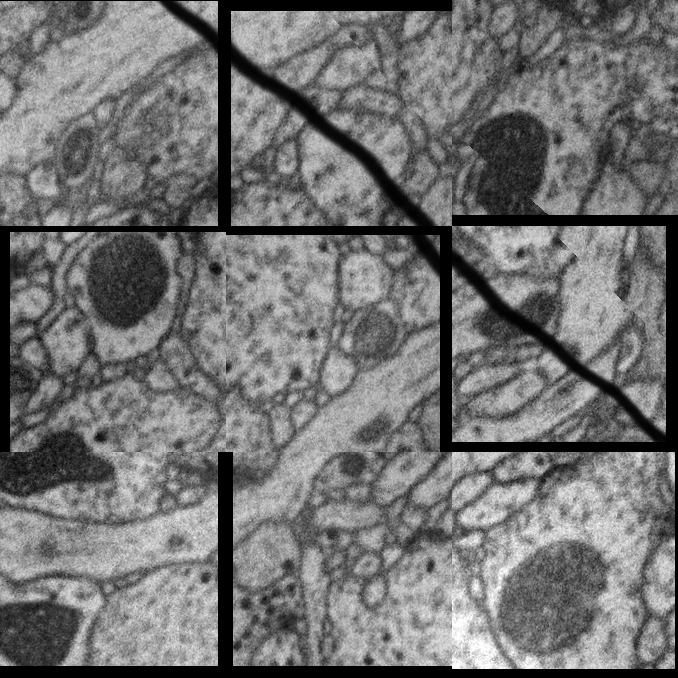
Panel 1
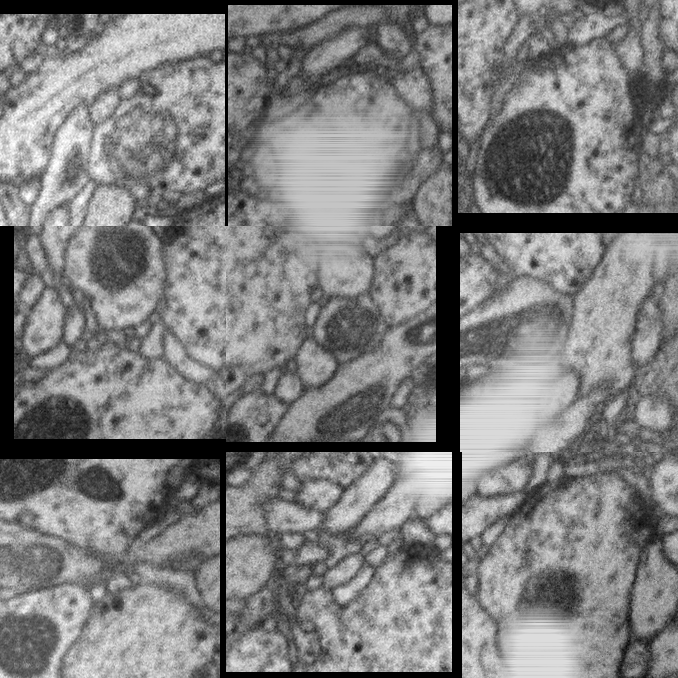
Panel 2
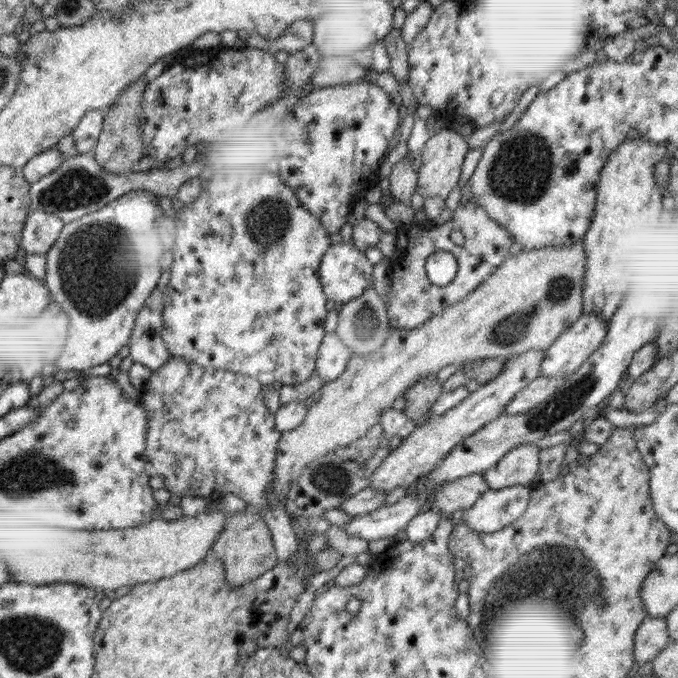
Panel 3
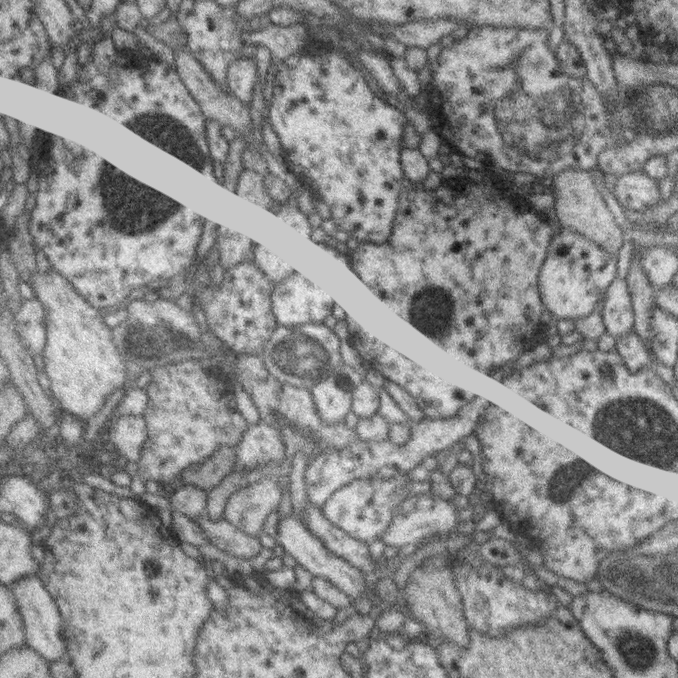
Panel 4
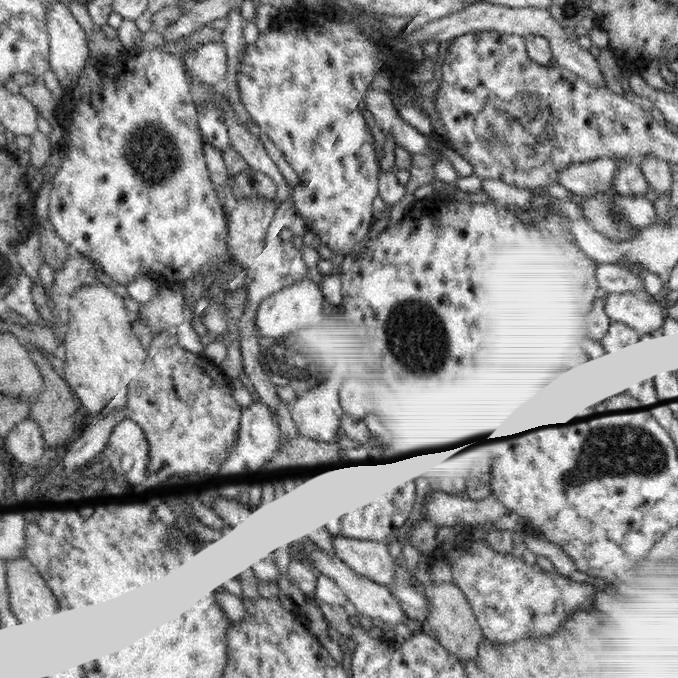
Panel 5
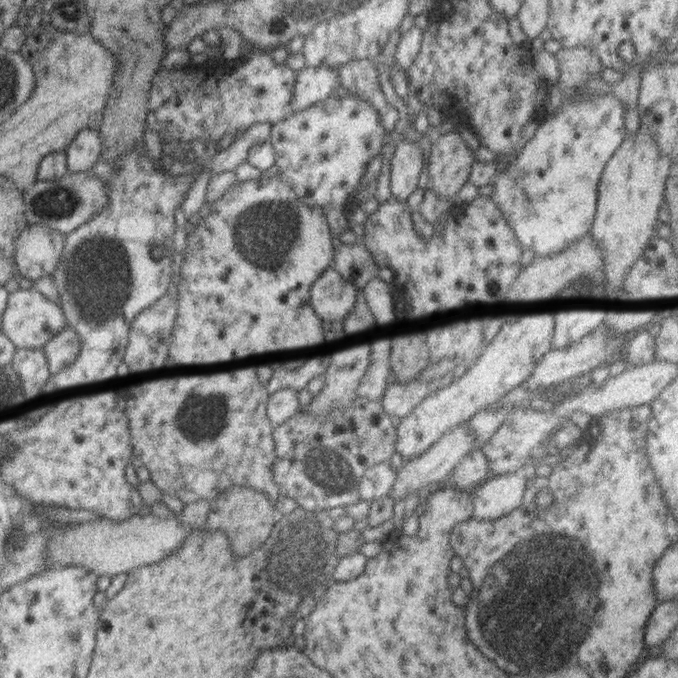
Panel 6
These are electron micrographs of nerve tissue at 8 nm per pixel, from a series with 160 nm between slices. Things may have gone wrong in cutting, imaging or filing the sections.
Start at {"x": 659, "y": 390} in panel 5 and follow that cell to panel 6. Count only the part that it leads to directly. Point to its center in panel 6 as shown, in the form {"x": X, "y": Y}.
{"x": 64, "y": 349}

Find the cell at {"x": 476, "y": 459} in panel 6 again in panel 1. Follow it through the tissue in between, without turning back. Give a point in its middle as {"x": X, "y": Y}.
{"x": 471, "y": 487}

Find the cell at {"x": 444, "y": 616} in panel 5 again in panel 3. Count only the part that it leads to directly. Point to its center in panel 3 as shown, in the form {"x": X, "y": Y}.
{"x": 245, "y": 545}

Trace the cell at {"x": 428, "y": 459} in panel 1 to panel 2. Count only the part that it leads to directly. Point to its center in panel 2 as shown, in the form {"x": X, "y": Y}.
{"x": 344, "y": 516}

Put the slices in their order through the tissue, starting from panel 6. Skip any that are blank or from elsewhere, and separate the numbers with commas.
6, 3, 1, 2, 4, 5

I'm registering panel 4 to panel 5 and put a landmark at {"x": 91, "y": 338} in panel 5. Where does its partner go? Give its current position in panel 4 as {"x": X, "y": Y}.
{"x": 76, "y": 358}

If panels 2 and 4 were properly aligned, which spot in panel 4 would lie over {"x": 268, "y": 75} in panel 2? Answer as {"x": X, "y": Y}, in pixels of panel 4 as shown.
{"x": 414, "y": 65}

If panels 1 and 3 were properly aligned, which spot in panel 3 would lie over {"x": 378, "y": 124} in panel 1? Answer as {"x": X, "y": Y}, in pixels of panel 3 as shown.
{"x": 376, "y": 93}

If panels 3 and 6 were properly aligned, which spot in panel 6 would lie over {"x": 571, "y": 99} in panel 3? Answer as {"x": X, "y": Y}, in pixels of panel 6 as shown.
{"x": 573, "y": 113}

